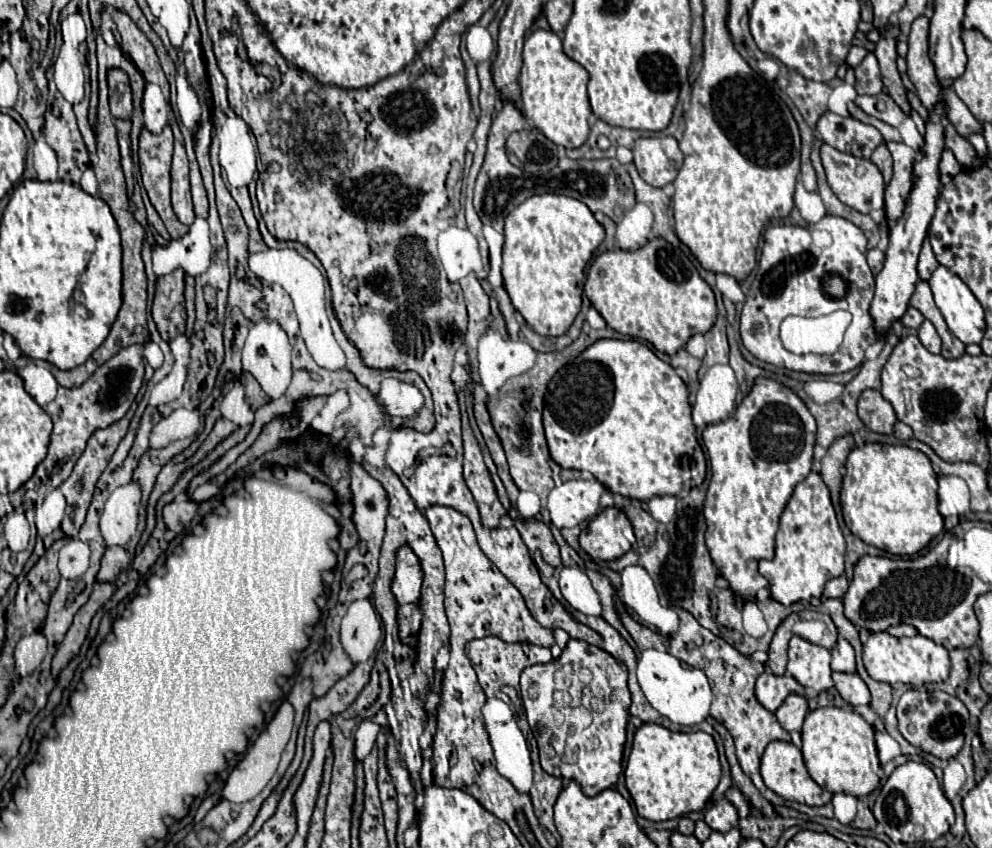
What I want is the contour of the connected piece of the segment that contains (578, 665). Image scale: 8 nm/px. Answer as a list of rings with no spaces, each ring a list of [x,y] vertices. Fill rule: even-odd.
[[[570,639],[564,647],[562,655],[550,663],[544,665],[530,665],[522,671],[520,687],[522,687],[522,703],[526,709],[526,719],[530,723],[530,729],[538,741],[540,749],[540,765],[546,773],[554,777],[564,779],[576,779],[582,787],[582,793],[588,797],[598,795],[600,791],[612,787],[620,773],[622,773],[622,753],[626,743],[626,725],[630,719],[630,691],[628,691],[628,669],[622,661],[614,659],[610,653],[602,651],[596,645],[590,645],[586,641]],[[582,669],[590,671],[588,679],[582,679]],[[564,691],[568,693],[570,701],[566,707],[558,707],[554,693]]]

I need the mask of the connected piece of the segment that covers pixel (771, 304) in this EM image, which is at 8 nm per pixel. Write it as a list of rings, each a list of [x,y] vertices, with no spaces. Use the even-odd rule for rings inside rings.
[[[826,215],[814,227],[772,225],[764,231],[764,247],[756,277],[750,285],[746,303],[740,313],[740,335],[744,347],[760,361],[804,373],[844,373],[852,371],[864,361],[864,351],[876,341],[872,317],[868,313],[874,295],[874,277],[866,263],[866,237],[850,221]],[[824,229],[832,235],[832,245],[820,249],[812,243],[812,231]],[[836,309],[848,309],[852,323],[844,333],[844,341],[830,357],[824,355],[794,355],[780,343],[778,327],[788,315],[816,317]]]

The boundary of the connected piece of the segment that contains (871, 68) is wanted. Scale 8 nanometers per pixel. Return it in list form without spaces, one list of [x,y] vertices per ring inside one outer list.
[[[868,53],[864,61],[856,67],[856,91],[858,95],[876,95],[882,91],[880,67],[874,53]]]

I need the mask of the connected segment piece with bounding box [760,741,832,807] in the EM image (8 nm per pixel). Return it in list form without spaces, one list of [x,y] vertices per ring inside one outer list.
[[[772,741],[762,757],[762,779],[766,783],[768,789],[772,789],[774,793],[778,793],[782,799],[786,801],[796,801],[796,803],[804,803],[804,805],[826,805],[830,803],[832,795],[822,789],[820,785],[814,783],[814,779],[808,775],[808,769],[804,765],[802,753],[800,749],[796,749],[792,743],[784,743],[784,741]]]

